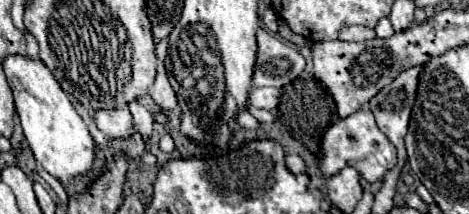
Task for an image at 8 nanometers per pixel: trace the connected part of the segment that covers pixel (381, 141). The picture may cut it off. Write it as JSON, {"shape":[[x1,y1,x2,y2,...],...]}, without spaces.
{"shape":[[356,111,334,123,322,139,322,155,322,173,326,177,336,175,344,165,352,165,370,183,382,179,384,173,396,165,396,147,392,147,388,137,376,127,376,121,368,111]]}

